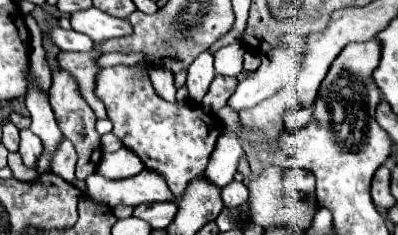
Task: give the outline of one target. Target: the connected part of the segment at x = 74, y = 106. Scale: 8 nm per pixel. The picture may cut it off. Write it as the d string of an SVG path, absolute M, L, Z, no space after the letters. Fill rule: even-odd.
M54 69L52 71L52 87L50 87L50 105L54 107L54 115L58 121L60 131L64 133L66 139L72 141L72 145L78 151L78 163L76 163L76 179L86 179L88 175L92 175L102 159L102 151L100 151L100 135L96 133L94 125L96 125L96 117L92 113L92 109L86 105L86 101L80 97L78 93L78 85L74 81L72 75L68 75L62 69Z

